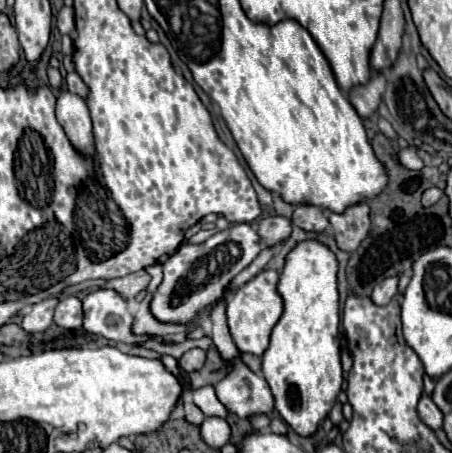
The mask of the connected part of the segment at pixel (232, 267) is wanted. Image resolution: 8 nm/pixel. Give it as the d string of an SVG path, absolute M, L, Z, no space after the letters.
M232 224L222 232L216 232L202 244L182 244L164 264L164 280L150 304L152 314L160 322L192 322L198 308L206 308L222 296L222 288L244 270L262 250L262 240L250 224Z

